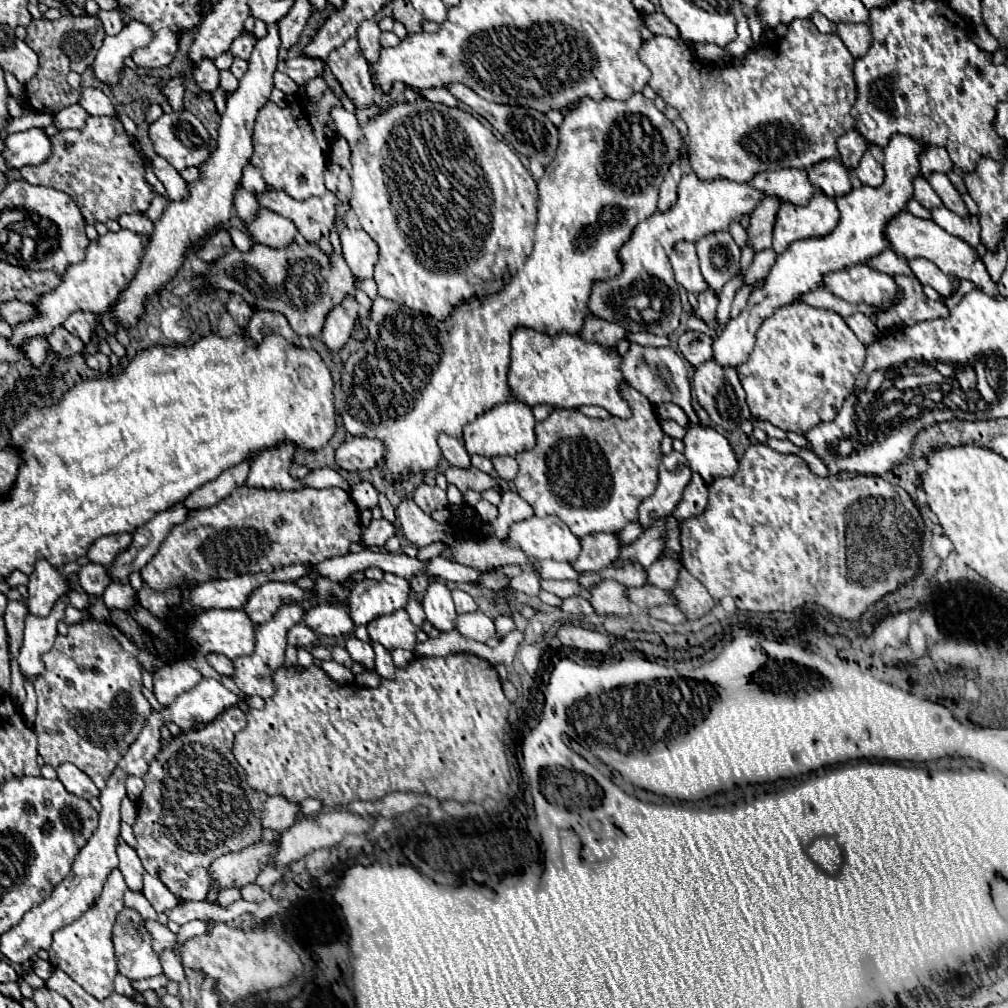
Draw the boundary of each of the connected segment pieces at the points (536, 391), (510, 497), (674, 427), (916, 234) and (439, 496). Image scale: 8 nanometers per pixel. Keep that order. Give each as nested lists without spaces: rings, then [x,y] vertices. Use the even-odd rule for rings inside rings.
[[[517,328],[513,332],[509,388],[513,398],[529,406],[549,404],[555,408],[577,408],[583,404],[593,404],[609,410],[613,416],[629,418],[631,408],[619,394],[623,384],[621,354],[615,348],[585,342],[579,334],[557,334],[553,338],[529,328]]]
[[[505,490],[501,496],[501,504],[499,504],[499,516],[493,522],[495,528],[495,536],[499,540],[507,538],[507,530],[511,528],[511,524],[527,520],[533,516],[533,508],[517,494],[511,490]]]
[[[663,420],[661,422],[661,428],[663,428],[663,432],[669,436],[669,438],[683,438],[683,426],[679,426],[677,422],[673,422],[673,420]]]
[[[903,212],[903,214],[897,214],[885,228],[885,234],[891,242],[891,248],[907,258],[907,260],[913,260],[913,258],[927,258],[931,262],[935,262],[945,274],[953,276],[953,278],[959,278],[959,280],[971,280],[979,290],[983,290],[985,294],[993,296],[993,298],[1001,298],[999,296],[999,290],[997,290],[997,282],[993,282],[993,278],[989,276],[983,260],[979,258],[977,250],[961,240],[959,236],[953,236],[949,232],[945,232],[941,226],[937,226],[933,220],[923,220],[923,218],[917,218],[909,212]]]
[[[421,484],[417,490],[415,490],[415,504],[431,514],[433,510],[439,510],[439,508],[447,508],[449,502],[447,502],[447,492],[441,490],[439,486],[427,486],[427,484]]]

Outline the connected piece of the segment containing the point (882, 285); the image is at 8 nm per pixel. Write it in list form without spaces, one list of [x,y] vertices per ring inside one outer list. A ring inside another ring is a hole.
[[[863,262],[847,270],[823,274],[823,288],[827,288],[833,296],[843,298],[851,304],[865,302],[875,308],[891,306],[897,292],[901,290],[893,276],[879,274],[879,270]]]

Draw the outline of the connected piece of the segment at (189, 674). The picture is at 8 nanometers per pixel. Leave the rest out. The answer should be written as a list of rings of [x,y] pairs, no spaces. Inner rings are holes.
[[[185,660],[171,662],[161,670],[157,670],[153,676],[155,698],[163,706],[171,706],[171,702],[175,702],[179,694],[195,688],[201,682],[201,678],[203,678],[201,672],[195,670],[191,664],[187,664]]]

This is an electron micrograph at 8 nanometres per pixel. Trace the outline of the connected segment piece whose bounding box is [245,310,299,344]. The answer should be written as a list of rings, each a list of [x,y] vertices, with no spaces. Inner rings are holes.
[[[257,310],[251,316],[251,322],[249,322],[247,330],[245,330],[245,336],[249,336],[255,342],[261,342],[261,338],[267,336],[267,334],[281,334],[289,342],[299,344],[299,336],[291,330],[291,326],[289,326],[289,322],[287,322],[287,318],[283,314],[269,312],[269,310]]]

